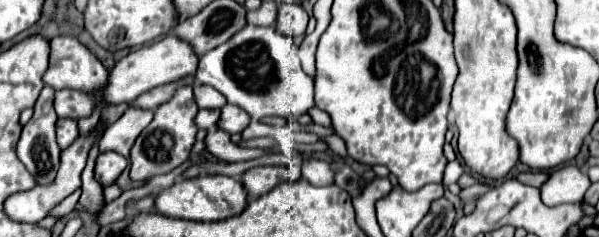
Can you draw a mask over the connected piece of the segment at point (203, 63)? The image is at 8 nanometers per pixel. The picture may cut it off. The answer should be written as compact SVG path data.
M246 24L222 46L200 56L196 82L220 90L226 100L250 114L252 120L264 116L282 116L294 120L314 106L314 82L302 70L298 48L272 26Z

